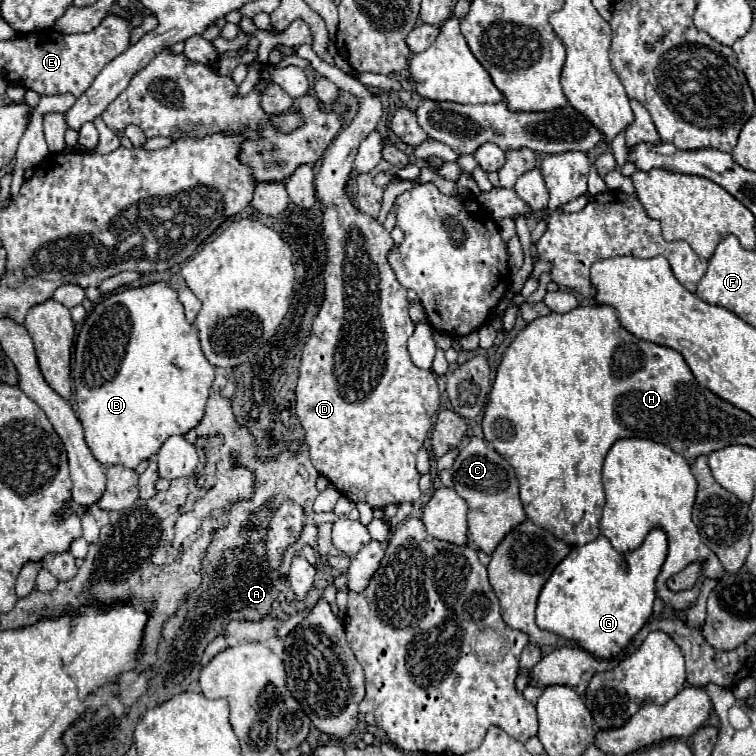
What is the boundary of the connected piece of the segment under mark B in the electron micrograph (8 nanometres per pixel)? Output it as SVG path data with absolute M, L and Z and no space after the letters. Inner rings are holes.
M154 282L154 284L148 284L148 286L120 290L116 294L110 294L108 298L104 298L100 304L94 306L94 310L86 316L84 326L82 326L82 330L78 332L78 338L76 338L72 378L74 379L78 418L80 418L82 426L84 426L86 444L92 450L94 458L100 464L106 464L106 466L108 464L124 464L126 468L136 468L142 460L148 460L150 456L154 456L160 450L160 446L172 434L186 434L188 430L192 430L194 426L198 426L198 422L204 416L204 406L206 406L208 392L210 392L212 380L214 380L214 366L204 358L204 354L200 350L196 328L192 328L192 324L188 324L188 320L184 318L184 308L182 308L182 304L178 300L178 292L174 288L170 288L166 282Z

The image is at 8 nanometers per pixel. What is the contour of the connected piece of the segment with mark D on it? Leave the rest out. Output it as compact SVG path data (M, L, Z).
M302 44L296 54L310 60L312 68L320 76L332 80L338 88L344 88L346 92L358 98L358 114L348 126L340 130L340 134L328 146L322 158L322 168L316 176L316 188L324 208L324 234L328 244L328 264L324 272L326 296L312 324L310 338L302 350L302 364L296 386L296 416L302 428L306 430L304 440L310 448L310 460L314 468L324 478L328 478L346 498L350 498L352 502L366 502L370 508L416 502L422 494L418 488L420 474L416 472L416 452L420 450L432 426L432 416L438 410L440 392L432 370L416 368L406 350L406 340L414 332L414 322L408 316L410 302L406 298L406 288L398 284L392 268L386 262L386 254L394 246L390 232L380 226L372 216L366 216L356 210L346 196L348 172L354 168L358 144L380 122L382 102L358 78L342 72L332 64L322 62L312 50L312 46Z

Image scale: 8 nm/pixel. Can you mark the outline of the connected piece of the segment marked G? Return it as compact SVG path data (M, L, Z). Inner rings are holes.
M660 528L650 532L644 544L628 554L614 550L606 536L572 548L540 590L536 624L576 642L592 656L608 660L620 654L652 614L656 598L654 580L660 574L666 552L668 542Z

